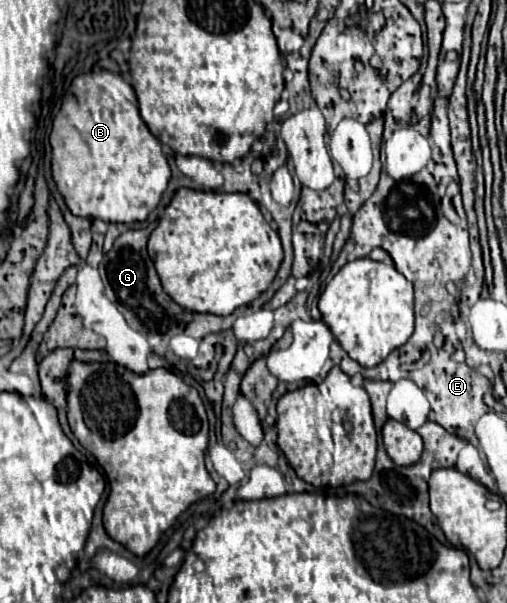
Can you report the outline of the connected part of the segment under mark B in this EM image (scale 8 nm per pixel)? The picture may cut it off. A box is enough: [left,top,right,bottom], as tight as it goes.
[49,70,171,222]

